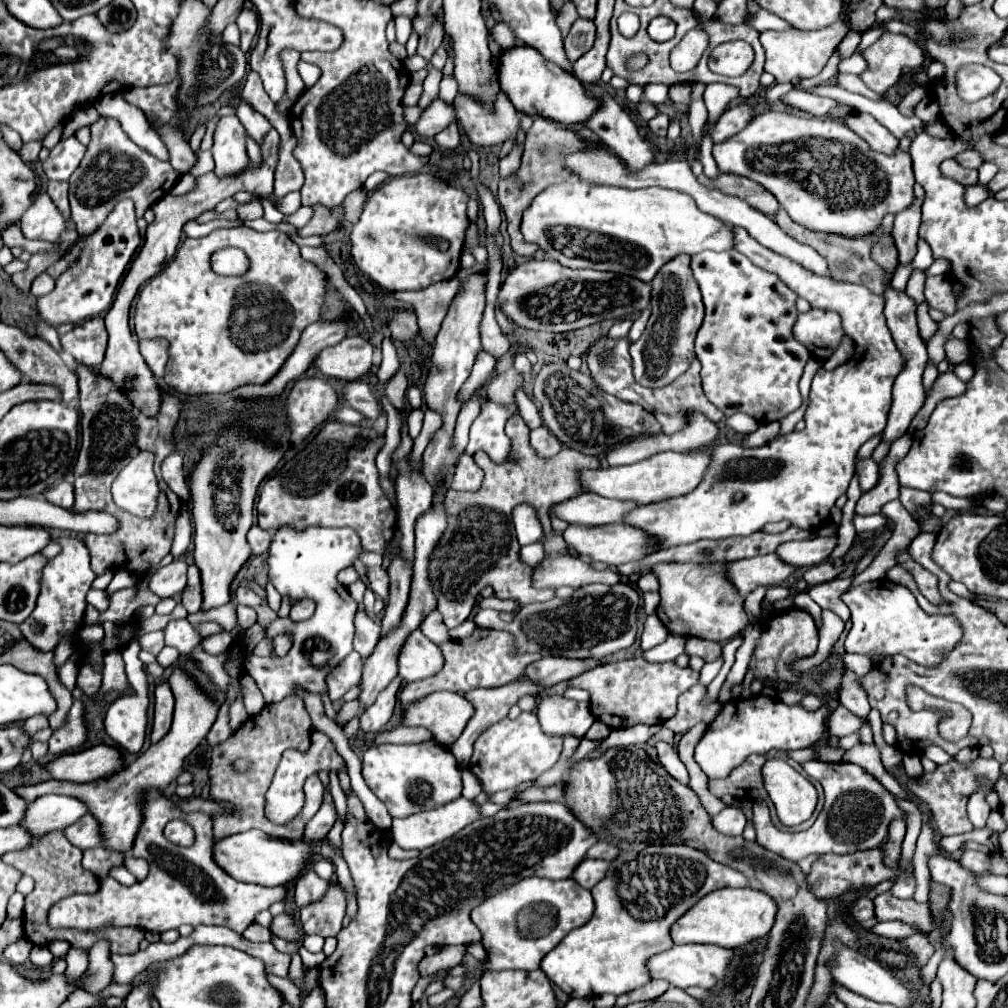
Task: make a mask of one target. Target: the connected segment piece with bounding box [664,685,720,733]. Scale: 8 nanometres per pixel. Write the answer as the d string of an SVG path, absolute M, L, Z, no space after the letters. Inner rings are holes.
M696 685L690 691L682 693L678 697L678 713L672 719L668 719L664 727L672 729L674 733L686 733L690 727L694 727L700 721L712 723L720 711L720 703L714 701L710 705L704 705L702 703L704 695L706 695L706 687L702 685Z

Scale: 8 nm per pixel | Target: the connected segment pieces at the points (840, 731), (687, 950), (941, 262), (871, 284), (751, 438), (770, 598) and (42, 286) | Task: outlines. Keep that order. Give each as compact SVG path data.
M838 705L832 713L830 713L830 735L850 735L850 733L858 733L858 729L864 725L866 721L854 713L850 713L846 707Z
M674 945L666 953L654 955L648 961L648 965L650 965L652 979L666 979L670 981L670 985L682 987L682 989L688 989L688 987L712 989L716 983L726 979L728 967L734 955L736 955L734 949L724 949L720 945Z
M936 259L926 271L924 275L946 275L950 273L950 263L946 259Z
M784 209L778 211L776 217L778 225L782 225L782 229L786 229L786 233L790 233L790 237L794 237L796 241L802 241L806 245L810 245L812 249L816 249L830 265L830 277L840 279L840 281L850 281L850 283L858 283L858 285L866 285L872 293L882 295L884 293L884 285L890 281L890 277L884 273L884 269L880 265L876 265L870 257L870 247L874 243L874 237L880 233L890 233L892 231L892 223L894 223L894 215L886 215L880 229L864 239L846 239L846 237L834 237L834 235L826 235L826 233L818 233L818 231L810 231L798 223L794 223L788 213Z
M764 423L754 433L746 435L740 445L742 447L762 447L762 445L774 441L778 437L778 433L780 433L780 423Z
M772 586L766 591L765 601L766 603L774 603L774 601L785 599L790 595L789 588Z
M44 273L44 275L40 275L40 277L36 277L34 279L34 283L32 283L32 293L36 295L36 297L42 297L42 295L46 295L48 291L52 291L54 289L54 277L50 277L48 273Z

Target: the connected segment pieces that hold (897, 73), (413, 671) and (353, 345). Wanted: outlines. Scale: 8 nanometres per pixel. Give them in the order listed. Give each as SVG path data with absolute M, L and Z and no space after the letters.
M884 33L874 45L862 51L868 69L860 79L876 93L886 93L902 77L904 67L922 67L926 53L906 35Z
M414 631L406 639L406 647L398 657L398 667L404 681L418 681L436 675L444 667L442 651L422 631Z
M352 335L338 345L324 349L314 363L326 377L354 381L372 369L372 351L374 347L366 337Z

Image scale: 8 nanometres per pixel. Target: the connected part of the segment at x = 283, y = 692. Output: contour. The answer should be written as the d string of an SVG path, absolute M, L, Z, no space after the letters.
M282 527L276 531L268 553L268 577L282 595L316 601L316 613L308 621L294 623L290 619L276 619L266 627L266 633L290 633L294 637L294 645L284 657L250 655L245 659L245 671L252 675L268 705L280 703L288 695L296 695L300 687L316 695L326 693L326 675L352 651L358 605L348 589L336 583L336 575L344 567L350 567L360 553L360 537L350 527L308 527L302 533Z

